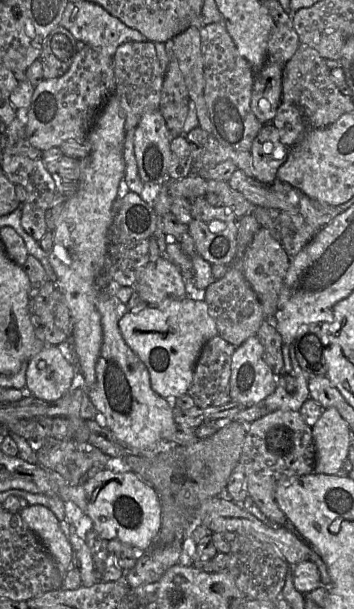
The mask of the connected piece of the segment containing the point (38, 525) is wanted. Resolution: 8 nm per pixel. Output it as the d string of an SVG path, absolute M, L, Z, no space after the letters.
M29 505L18 513L65 575L72 567L72 548L54 513L42 505Z

